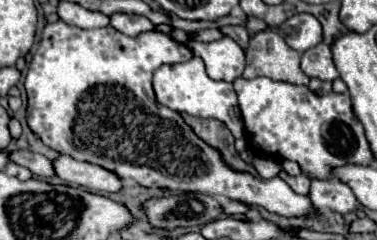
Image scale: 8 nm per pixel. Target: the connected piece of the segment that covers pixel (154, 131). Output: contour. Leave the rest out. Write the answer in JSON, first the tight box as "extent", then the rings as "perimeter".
{"extent":[25,21,315,217],"perimeter":[[[63,21],[47,23],[25,77],[25,91],[29,99],[27,125],[45,145],[59,151],[61,155],[95,163],[113,171],[121,179],[135,179],[143,187],[223,195],[233,201],[263,207],[281,217],[313,215],[315,207],[311,199],[299,197],[281,177],[265,181],[251,177],[249,173],[231,173],[231,169],[223,165],[219,153],[215,153],[215,149],[195,137],[195,133],[187,127],[179,113],[167,107],[159,109],[151,87],[153,71],[163,63],[183,63],[191,57],[193,53],[187,45],[177,43],[173,37],[161,31],[149,31],[141,33],[139,37],[129,37],[111,25],[101,29],[79,29],[65,25]]]}

